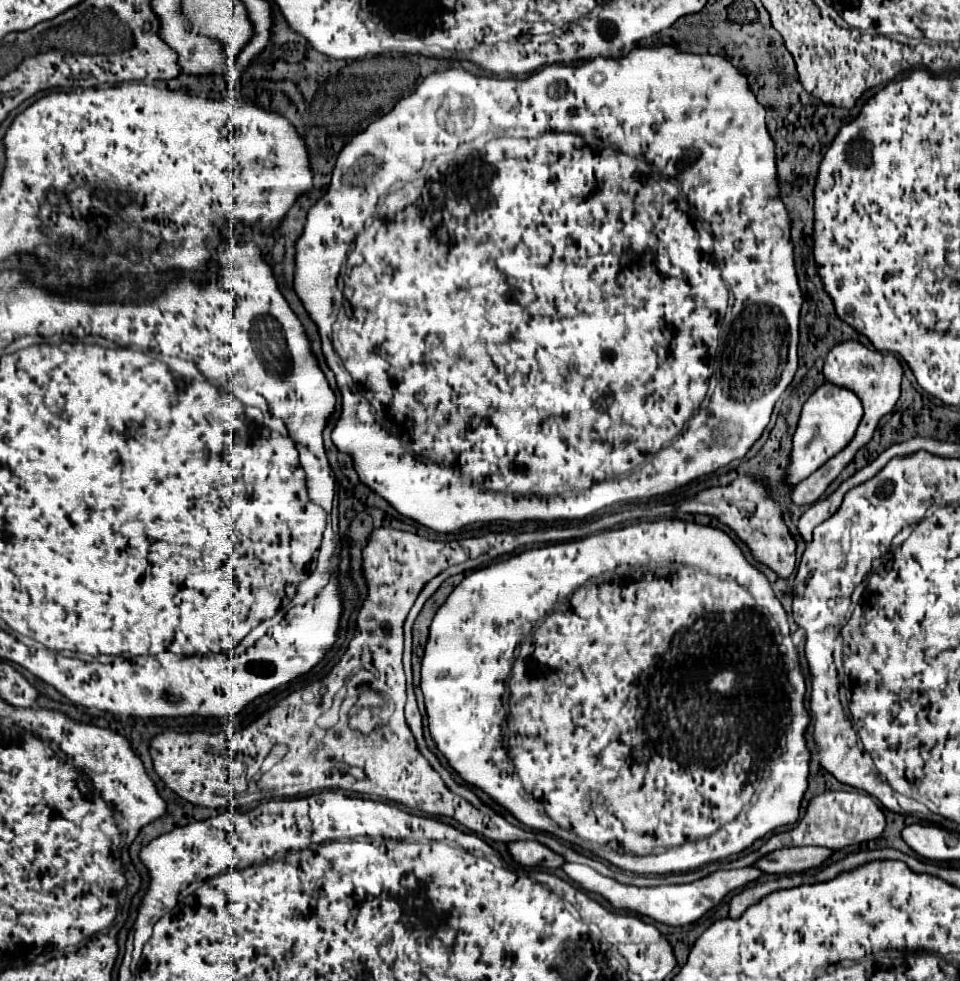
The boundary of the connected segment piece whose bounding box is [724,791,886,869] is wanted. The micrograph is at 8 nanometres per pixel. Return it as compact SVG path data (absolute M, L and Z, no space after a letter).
M834 791L834 793L822 793L814 797L806 809L806 815L800 819L800 823L780 835L774 835L768 843L764 843L758 851L748 853L746 857L728 863L724 867L736 869L736 867L750 867L758 859L766 857L768 853L782 849L782 847L800 847L800 845L818 845L818 847L830 847L830 849L844 849L850 845L860 845L864 841L872 841L882 835L886 827L886 817L882 809L874 803L874 799L860 791Z

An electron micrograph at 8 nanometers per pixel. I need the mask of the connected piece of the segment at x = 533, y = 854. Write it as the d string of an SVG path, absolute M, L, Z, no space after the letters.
M510 841L506 843L512 859L520 865L542 865L548 869L558 869L564 859L550 851L546 845L540 845L538 841Z

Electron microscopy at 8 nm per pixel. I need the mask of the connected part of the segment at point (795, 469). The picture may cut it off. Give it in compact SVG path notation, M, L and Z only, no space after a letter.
M824 383L822 387L818 387L802 407L798 429L794 433L788 483L792 485L800 483L810 473L814 473L820 465L824 465L830 457L840 453L852 441L860 421L862 421L862 403L852 391L844 387L836 387L832 383Z

